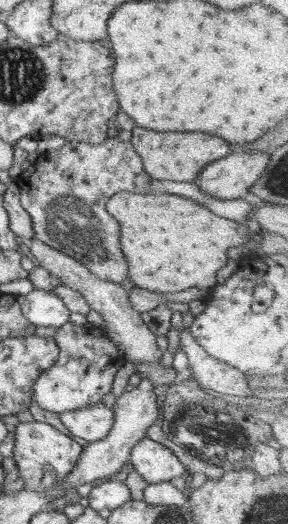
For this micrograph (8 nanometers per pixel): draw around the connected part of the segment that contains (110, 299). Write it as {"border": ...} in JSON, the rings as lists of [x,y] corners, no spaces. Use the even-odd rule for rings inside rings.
{"border":[[[36,237],[26,241],[24,247],[38,259],[38,265],[44,267],[50,273],[54,273],[63,285],[67,285],[74,291],[79,291],[91,309],[94,309],[96,313],[100,313],[104,320],[102,327],[104,327],[109,338],[118,346],[126,361],[136,365],[140,362],[155,362],[161,359],[164,353],[160,351],[156,344],[155,333],[150,331],[141,313],[132,308],[129,291],[126,288],[124,289],[122,284],[100,279],[85,265],[82,265],[82,262],[76,261],[68,254],[62,253],[61,250],[46,245]]]}

